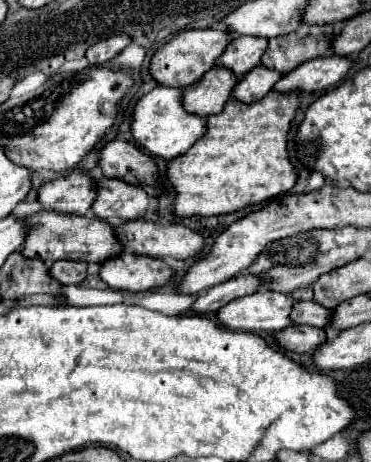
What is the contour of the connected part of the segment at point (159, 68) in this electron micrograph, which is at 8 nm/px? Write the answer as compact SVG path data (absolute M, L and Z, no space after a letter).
M205 28L205 30L185 30L181 32L177 38L173 38L171 42L167 42L165 46L161 46L153 60L151 60L151 76L165 86L175 86L175 88L183 88L189 84L195 84L197 80L201 80L201 76L215 66L215 60L225 52L227 44L231 42L233 36L229 36L229 32L225 30L215 30L215 28Z

